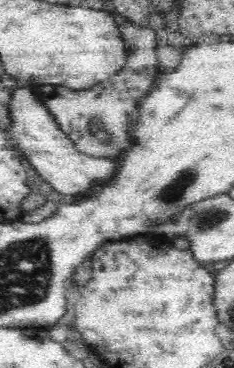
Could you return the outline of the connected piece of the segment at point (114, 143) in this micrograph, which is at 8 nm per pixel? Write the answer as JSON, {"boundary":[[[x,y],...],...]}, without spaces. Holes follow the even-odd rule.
{"boundary":[[[120,20],[117,26],[128,56],[122,70],[114,73],[112,78],[86,90],[69,90],[65,87],[60,90],[58,86],[40,86],[38,90],[33,88],[37,101],[58,124],[58,129],[66,134],[80,152],[95,158],[119,159],[134,144],[138,104],[142,104],[157,79],[158,56],[155,51],[157,40],[154,30],[148,26],[134,27],[132,23],[124,20]],[[92,122],[98,124],[102,131],[106,131],[108,138],[98,138],[93,132]]]}

